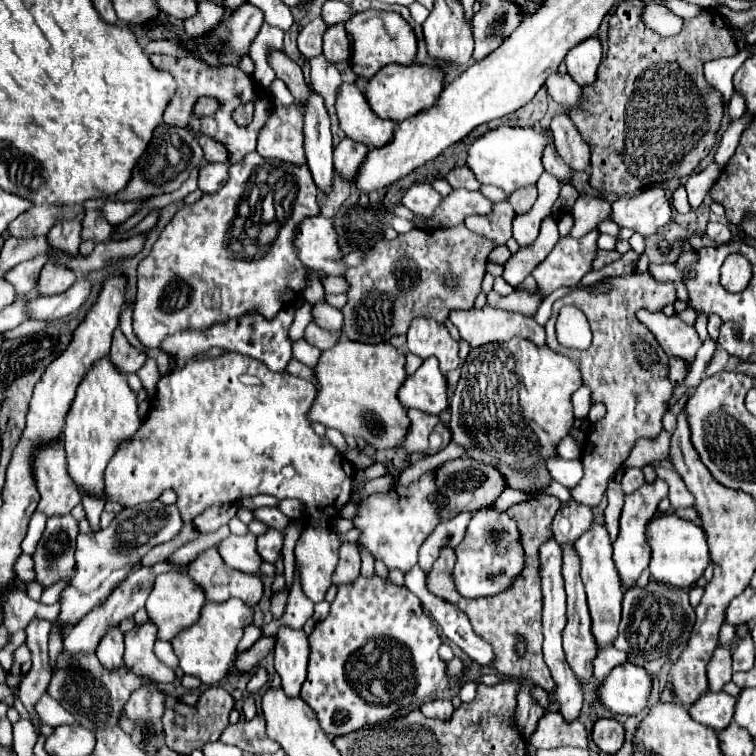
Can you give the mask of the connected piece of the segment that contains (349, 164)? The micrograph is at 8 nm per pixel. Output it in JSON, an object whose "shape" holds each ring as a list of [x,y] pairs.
{"shape":[[[344,138],[336,148],[334,148],[334,170],[344,176],[344,180],[352,180],[366,156],[368,148],[366,144],[354,144],[354,140]]]}

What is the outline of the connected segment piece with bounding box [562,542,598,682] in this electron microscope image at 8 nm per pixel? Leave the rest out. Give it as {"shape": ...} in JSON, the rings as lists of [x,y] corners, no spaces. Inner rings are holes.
{"shape":[[[566,542],[562,544],[562,560],[564,560],[564,584],[566,584],[566,594],[568,594],[568,624],[562,632],[562,642],[564,642],[564,654],[566,660],[574,672],[574,676],[578,678],[578,682],[590,680],[592,672],[590,672],[590,660],[594,660],[598,648],[594,642],[594,636],[590,632],[590,612],[586,608],[586,592],[584,592],[584,584],[580,578],[580,560],[574,548],[574,542]]]}

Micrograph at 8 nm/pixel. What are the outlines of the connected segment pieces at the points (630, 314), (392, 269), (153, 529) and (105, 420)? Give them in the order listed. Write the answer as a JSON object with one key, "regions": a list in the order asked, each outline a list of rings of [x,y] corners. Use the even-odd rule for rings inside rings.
{"regions":[[[[648,272],[646,274],[630,274],[622,278],[608,278],[612,284],[612,292],[606,294],[590,294],[586,290],[576,290],[570,296],[556,300],[550,320],[546,322],[546,344],[564,354],[570,356],[580,364],[582,380],[586,386],[592,388],[592,400],[606,404],[606,414],[602,420],[592,424],[588,442],[590,442],[590,458],[582,458],[584,476],[578,482],[578,486],[570,488],[570,494],[576,502],[584,506],[598,506],[602,496],[606,494],[608,480],[618,472],[622,462],[628,458],[634,442],[638,438],[656,438],[662,430],[662,416],[668,410],[666,402],[672,396],[672,382],[668,380],[668,356],[656,342],[654,334],[642,326],[636,318],[636,310],[660,310],[666,304],[672,304],[676,300],[674,286],[670,282],[656,282]],[[574,304],[578,306],[588,322],[590,330],[594,334],[592,344],[588,350],[574,350],[564,348],[556,340],[554,324],[556,316],[562,306]],[[622,340],[630,340],[622,348]]],[[[464,224],[454,228],[440,228],[440,230],[420,230],[412,228],[406,234],[398,234],[394,240],[380,240],[376,246],[372,246],[362,264],[356,268],[350,268],[346,272],[348,290],[346,290],[346,304],[340,308],[344,312],[344,336],[348,340],[356,342],[388,342],[394,334],[406,334],[410,322],[416,316],[428,316],[436,322],[446,322],[452,310],[470,310],[474,306],[476,296],[480,294],[482,278],[486,274],[484,266],[488,260],[488,254],[496,248],[492,240],[486,240],[484,236],[478,236],[470,232]],[[444,276],[458,276],[458,286],[448,288],[442,284]]],[[[152,500],[146,504],[124,508],[120,514],[116,514],[112,524],[100,532],[80,534],[76,544],[78,570],[72,578],[72,584],[62,592],[62,598],[60,598],[62,610],[60,610],[58,624],[62,626],[62,630],[68,632],[72,626],[78,624],[82,616],[86,616],[100,602],[104,602],[148,550],[176,538],[182,526],[184,526],[184,520],[176,504],[166,506],[160,500]]],[[[108,356],[96,360],[76,390],[76,396],[70,404],[62,430],[66,456],[68,456],[68,472],[74,478],[80,492],[106,498],[104,478],[102,478],[104,468],[108,460],[114,456],[120,440],[134,436],[138,426],[140,418],[138,418],[136,392],[128,386],[126,374],[120,372]]]]}

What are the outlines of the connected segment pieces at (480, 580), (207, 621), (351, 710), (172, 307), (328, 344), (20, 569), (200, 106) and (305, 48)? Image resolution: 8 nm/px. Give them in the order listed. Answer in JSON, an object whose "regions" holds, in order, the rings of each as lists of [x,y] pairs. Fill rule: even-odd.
{"regions":[[[[492,508],[474,512],[466,536],[454,552],[456,566],[452,576],[458,592],[464,598],[482,598],[504,592],[504,588],[510,588],[510,582],[514,582],[514,578],[520,576],[524,568],[524,552],[514,518],[510,518],[506,512],[498,512]]],[[[226,600],[222,604],[206,604],[202,608],[202,616],[200,620],[190,626],[184,628],[174,640],[174,652],[180,660],[180,668],[184,670],[184,674],[190,676],[198,676],[202,680],[202,684],[216,684],[222,682],[222,678],[228,672],[230,662],[236,656],[236,646],[242,640],[244,628],[248,624],[252,624],[254,620],[254,610],[246,608],[246,604],[242,604],[242,600]]],[[[360,576],[354,584],[338,588],[338,596],[332,602],[330,614],[314,626],[310,634],[312,652],[308,664],[308,678],[302,684],[300,696],[310,708],[316,710],[320,728],[332,738],[344,736],[360,728],[376,726],[378,722],[386,722],[394,714],[404,712],[402,708],[426,700],[430,694],[444,690],[460,680],[460,676],[448,678],[444,674],[446,662],[440,660],[438,646],[440,636],[434,628],[434,622],[424,612],[420,600],[408,592],[408,588],[400,588],[390,580],[382,582],[378,576]],[[370,640],[376,640],[376,646],[364,646]]],[[[250,152],[246,156],[246,160],[240,160],[238,164],[230,164],[228,168],[230,172],[230,180],[224,188],[220,188],[214,194],[204,194],[198,202],[180,208],[174,218],[166,224],[166,228],[162,230],[162,234],[158,236],[156,244],[152,246],[152,252],[138,264],[138,296],[134,302],[134,334],[136,338],[146,346],[146,348],[160,348],[162,340],[174,332],[180,332],[184,328],[194,328],[194,330],[206,330],[212,324],[222,324],[230,318],[240,318],[244,314],[250,312],[258,312],[262,314],[266,320],[272,320],[288,302],[294,302],[298,296],[302,296],[302,290],[306,286],[306,276],[308,276],[308,268],[298,260],[296,256],[296,248],[292,244],[294,238],[294,230],[296,224],[306,218],[306,216],[316,216],[320,214],[320,206],[318,206],[318,188],[310,176],[310,170],[302,164],[286,164],[284,160],[274,160],[274,158],[264,158],[258,152]]],[[[308,324],[306,326],[306,330],[304,330],[304,340],[308,342],[308,344],[312,344],[312,346],[316,346],[316,348],[320,348],[320,350],[326,350],[326,348],[332,348],[334,344],[338,344],[340,342],[340,338],[336,338],[334,334],[330,334],[328,330],[322,330],[322,328],[318,328],[316,324]]],[[[22,552],[22,556],[18,556],[18,560],[14,562],[14,570],[16,570],[18,578],[34,580],[34,560],[32,560],[32,556],[26,556]]],[[[200,98],[196,104],[196,114],[204,116],[204,114],[212,114],[218,108],[218,102],[214,98]]],[[[320,16],[304,26],[304,30],[298,36],[298,50],[302,52],[302,56],[312,58],[312,56],[322,54],[322,36],[324,36],[326,28],[328,28],[328,24]]]]}

